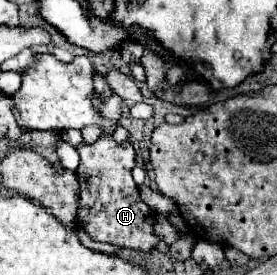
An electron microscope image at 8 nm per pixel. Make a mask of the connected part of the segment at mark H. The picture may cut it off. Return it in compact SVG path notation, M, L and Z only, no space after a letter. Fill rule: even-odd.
M110 132L94 144L80 142L76 146L80 152L80 166L76 170L80 182L78 194L78 226L96 242L110 242L120 248L150 250L158 244L158 236L152 234L152 210L142 202L136 182L132 180L132 168L136 166L136 150L130 142L116 142Z

